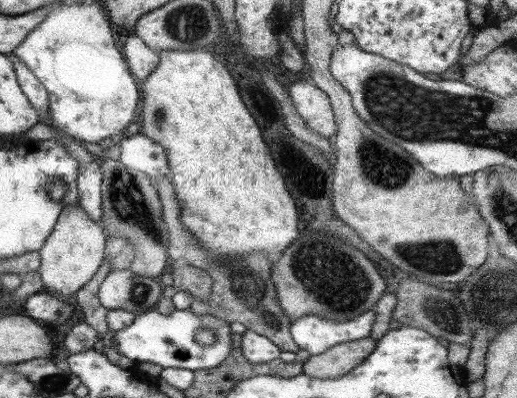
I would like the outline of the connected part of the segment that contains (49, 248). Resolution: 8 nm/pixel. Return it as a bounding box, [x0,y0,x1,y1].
[38,205,104,300]

